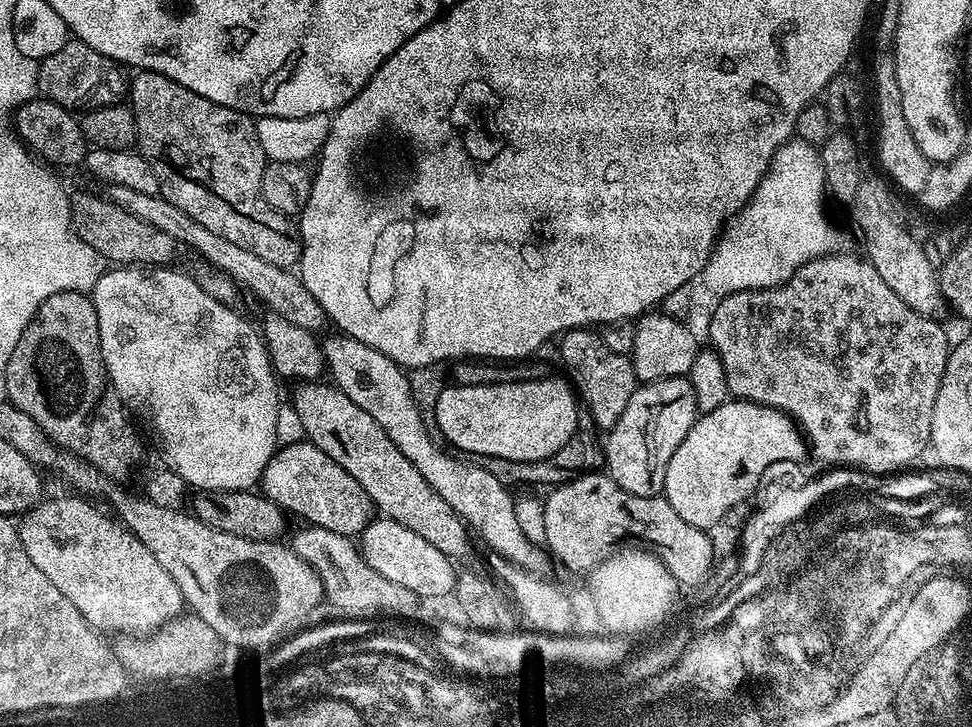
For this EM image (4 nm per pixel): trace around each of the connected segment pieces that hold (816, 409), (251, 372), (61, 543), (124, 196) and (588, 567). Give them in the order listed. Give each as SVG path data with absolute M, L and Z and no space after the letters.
M844 250L837 251L835 254L819 256L810 262L802 265L795 274L784 284L779 284L776 288L748 288L745 292L735 292L729 296L723 297L716 306L713 316L710 318L709 332L707 339L712 340L710 344L711 351L716 353L720 360L720 365L724 371L726 378L726 386L728 387L729 397L738 400L748 400L751 404L765 404L767 408L777 408L779 412L796 421L807 447L824 463L824 466L847 466L849 469L863 470L869 474L896 474L901 470L907 469L907 464L912 464L919 458L928 448L928 439L930 438L930 418L934 414L934 398L938 398L938 386L942 386L942 374L946 370L946 362L948 361L948 353L950 351L950 340L948 344L948 336L944 333L944 328L940 325L939 319L923 316L914 311L910 306L906 306L906 302L902 302L902 298L898 294L894 294L894 290L890 290L890 286L886 286L886 282L882 282L882 274L878 274L878 270L874 270L874 266L863 255L847 256Z
M112 266L104 271L90 293L94 302L94 310L98 314L98 334L102 346L102 358L108 371L108 382L116 395L123 402L129 413L141 416L152 427L156 440L160 443L160 452L164 455L163 467L174 470L178 478L182 478L189 489L205 492L206 490L222 490L223 492L242 492L259 485L260 475L266 470L266 462L276 453L278 443L275 436L278 410L282 403L280 392L276 389L278 377L272 371L272 363L264 337L248 320L243 320L233 307L210 298L206 290L202 290L199 279L195 275L187 276L184 272L175 272L172 266Z
M79 494L67 495L57 500L41 499L36 507L29 508L19 517L18 531L26 554L30 554L30 562L34 562L34 566L38 566L38 570L42 570L42 574L46 574L46 578L50 578L50 582L54 582L54 586L58 586L58 590L62 590L62 594L74 602L84 621L101 633L151 634L181 615L186 608L184 596L174 578L162 570L158 558L154 558L154 554L150 554L150 550L138 542L136 535L103 507L95 508L91 499Z
M117 184L109 185L106 194L110 200L128 213L150 223L158 230L165 231L179 245L183 247L186 245L198 252L205 259L205 263L216 268L225 276L231 277L243 289L248 288L267 305L266 308L269 311L276 312L280 317L311 332L318 332L318 329L326 324L327 316L324 308L318 305L317 299L306 290L299 275L291 269L274 266L273 263L265 262L256 254L250 253L250 250L245 250L242 246L237 246L234 242L219 237L212 230L207 230L200 223L194 222L188 214L183 214L182 210L161 195L143 194Z
M585 474L551 489L543 501L547 551L568 572L588 574L603 559L610 538L620 532L648 530L644 521L644 497L622 490L607 474Z

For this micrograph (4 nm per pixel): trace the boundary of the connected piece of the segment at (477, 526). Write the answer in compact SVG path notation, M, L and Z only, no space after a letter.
M343 334L323 337L324 363L331 383L354 402L354 406L362 406L382 430L386 430L386 438L418 466L418 474L434 486L440 497L459 514L460 519L473 533L476 532L489 544L495 555L509 560L524 571L539 573L544 564L545 553L537 545L529 544L528 539L518 530L516 521L516 500L509 489L490 470L481 470L476 464L465 464L463 459L447 456L438 445L432 444L432 436L424 425L424 416L416 409L416 396L412 393L412 384L408 381L409 373L394 363L382 350L374 350L374 346L366 346L366 342L358 342Z

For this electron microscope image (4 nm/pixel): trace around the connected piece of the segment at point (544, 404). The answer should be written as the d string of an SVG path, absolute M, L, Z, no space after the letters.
M516 381L494 386L462 386L453 383L436 400L436 424L461 453L506 458L514 462L538 462L562 450L576 435L581 409L569 381Z

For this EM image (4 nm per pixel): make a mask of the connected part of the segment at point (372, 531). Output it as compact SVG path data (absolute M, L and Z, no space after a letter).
M373 519L360 533L358 549L368 565L382 574L382 578L406 586L406 590L420 597L447 597L456 584L457 569L453 561L444 556L442 550L434 550L426 538L418 538L414 530L406 530L406 526L393 520Z

